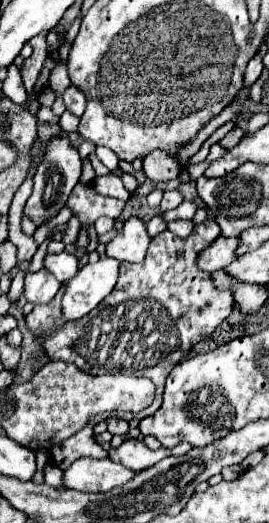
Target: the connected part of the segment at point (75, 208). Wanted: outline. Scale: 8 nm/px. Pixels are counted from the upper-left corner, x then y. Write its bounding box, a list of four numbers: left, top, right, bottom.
[66,183,124,247]

